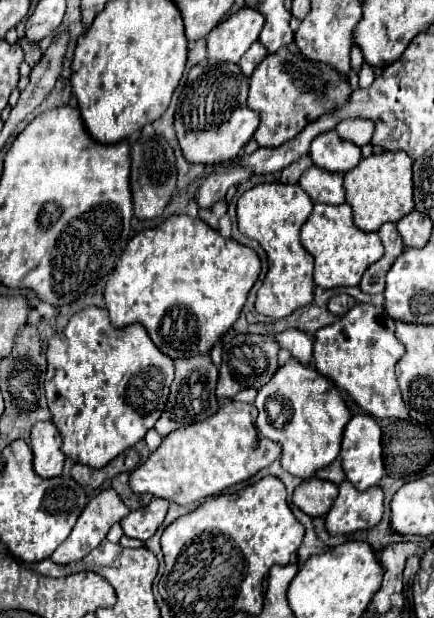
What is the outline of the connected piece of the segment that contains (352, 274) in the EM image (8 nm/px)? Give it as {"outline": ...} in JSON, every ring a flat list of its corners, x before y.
{"outline":[[314,204,312,214,300,230,300,242,314,256,314,282,322,288,358,286,366,268,384,254,384,246,376,232,368,234,354,226,350,204]]}

